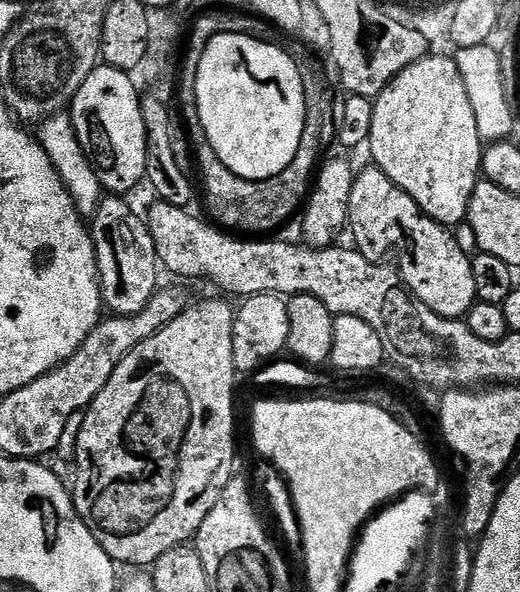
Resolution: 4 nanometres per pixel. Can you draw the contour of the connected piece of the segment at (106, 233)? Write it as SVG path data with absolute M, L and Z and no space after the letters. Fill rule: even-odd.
M106 196L93 212L90 223L90 243L100 286L103 309L113 316L136 314L158 290L158 261L153 239L143 221L130 214L129 206L118 196Z

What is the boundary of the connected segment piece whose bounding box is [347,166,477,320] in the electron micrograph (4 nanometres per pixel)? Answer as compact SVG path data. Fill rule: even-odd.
M375 166L361 168L355 173L353 189L350 190L347 227L352 228L354 247L367 260L380 262L389 252L400 263L403 287L427 311L447 320L467 317L473 304L477 303L472 285L472 262L469 253L460 249L453 233L443 224L433 224L419 208Z

